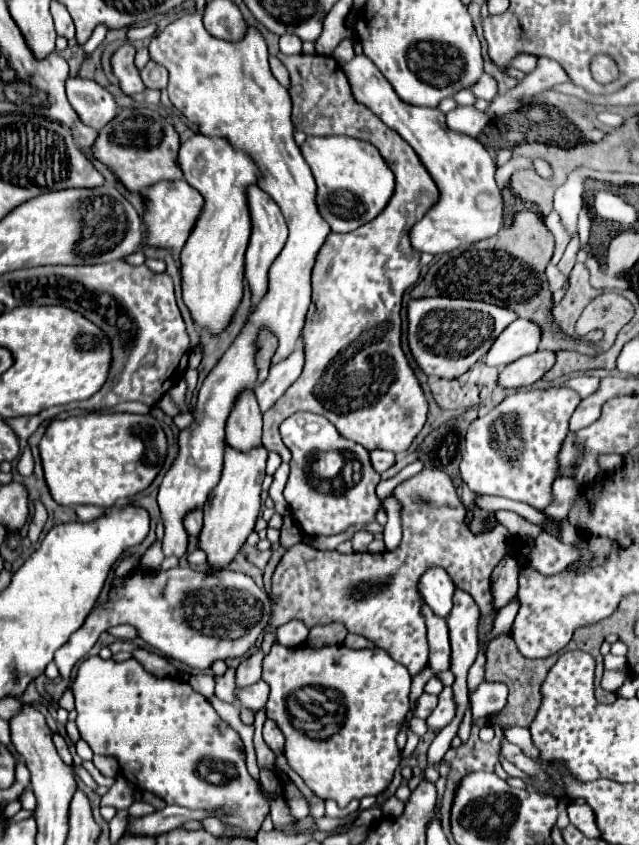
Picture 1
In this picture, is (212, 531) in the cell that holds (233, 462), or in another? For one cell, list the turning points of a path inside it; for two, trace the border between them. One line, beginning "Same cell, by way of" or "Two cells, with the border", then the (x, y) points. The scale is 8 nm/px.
Same cell, by way of (221, 529)

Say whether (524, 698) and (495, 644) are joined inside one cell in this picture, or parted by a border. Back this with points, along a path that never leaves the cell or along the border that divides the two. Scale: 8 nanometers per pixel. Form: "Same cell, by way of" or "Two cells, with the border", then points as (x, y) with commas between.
Same cell, by way of (509, 673)

